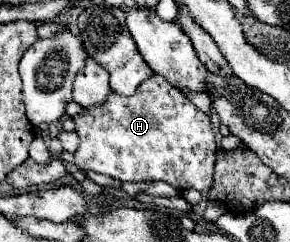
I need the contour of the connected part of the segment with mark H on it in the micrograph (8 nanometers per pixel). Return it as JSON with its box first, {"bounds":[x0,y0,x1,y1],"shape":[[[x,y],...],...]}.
{"bounds":[74,75,218,191],"shape":[[[154,75],[144,81],[134,95],[122,97],[112,93],[108,101],[100,107],[84,109],[74,117],[76,133],[80,135],[80,147],[74,153],[74,163],[82,171],[96,171],[108,175],[118,181],[164,181],[174,189],[198,189],[208,191],[214,183],[214,161],[218,153],[216,135],[212,129],[212,121],[206,113],[194,107],[194,103],[184,97],[174,85],[170,85],[164,77]]]}

